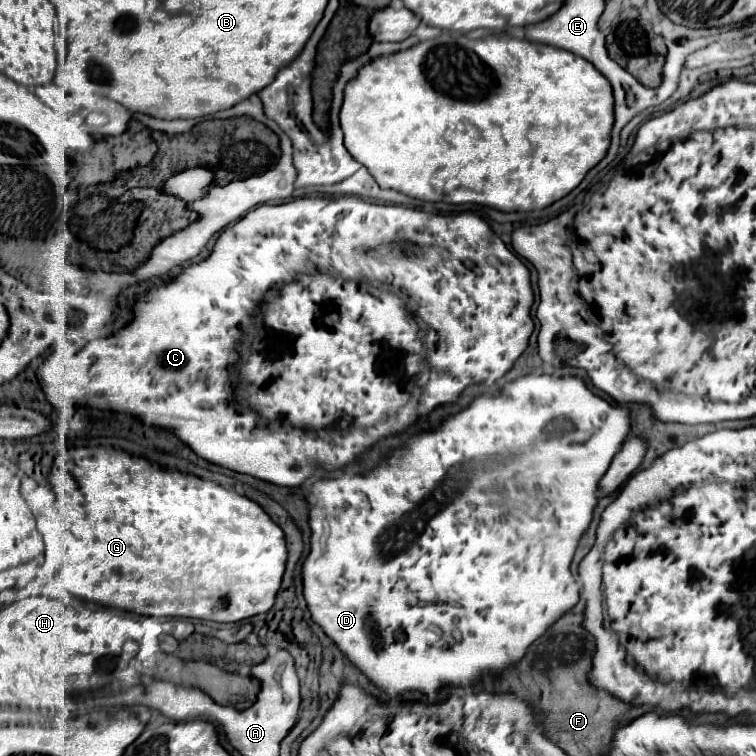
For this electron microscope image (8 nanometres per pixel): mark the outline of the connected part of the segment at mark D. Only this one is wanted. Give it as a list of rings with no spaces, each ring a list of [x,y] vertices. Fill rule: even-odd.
[[[524,375],[506,385],[496,397],[476,397],[468,409],[448,417],[436,431],[410,439],[404,449],[398,449],[390,459],[376,467],[370,477],[364,475],[364,485],[360,481],[362,475],[344,475],[338,479],[316,481],[312,485],[316,501],[310,509],[312,551],[304,565],[304,597],[308,601],[312,619],[338,645],[338,649],[344,651],[348,659],[390,697],[398,697],[402,691],[410,689],[418,689],[430,697],[442,685],[472,685],[486,673],[504,671],[508,665],[520,661],[526,653],[526,647],[530,647],[532,641],[538,639],[562,613],[578,603],[578,585],[570,573],[574,547],[578,547],[578,541],[592,519],[592,509],[598,499],[598,481],[610,467],[610,461],[624,443],[628,431],[628,411],[622,405],[610,405],[602,397],[596,397],[580,377]],[[559,423],[571,423],[573,429],[558,429]],[[394,529],[396,543],[388,543],[388,535],[394,535]],[[428,597],[432,601],[430,605],[410,605],[412,599],[428,601]]]

